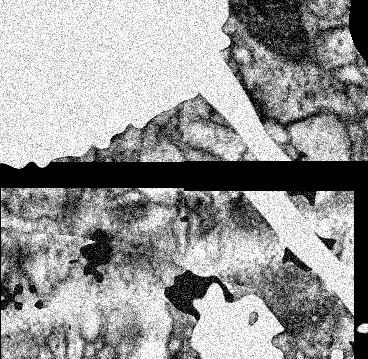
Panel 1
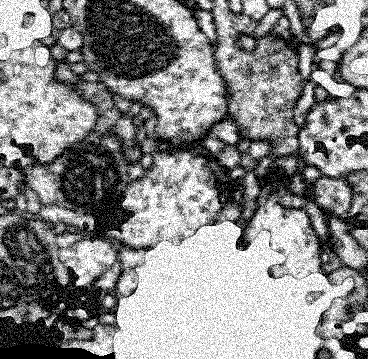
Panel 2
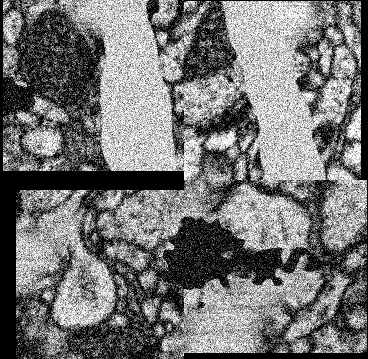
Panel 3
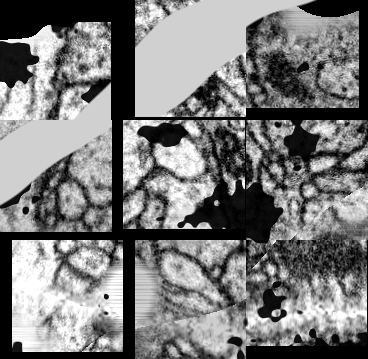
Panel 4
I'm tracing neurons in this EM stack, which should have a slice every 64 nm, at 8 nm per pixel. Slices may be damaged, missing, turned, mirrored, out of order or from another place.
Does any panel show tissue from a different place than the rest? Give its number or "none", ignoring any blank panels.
2

